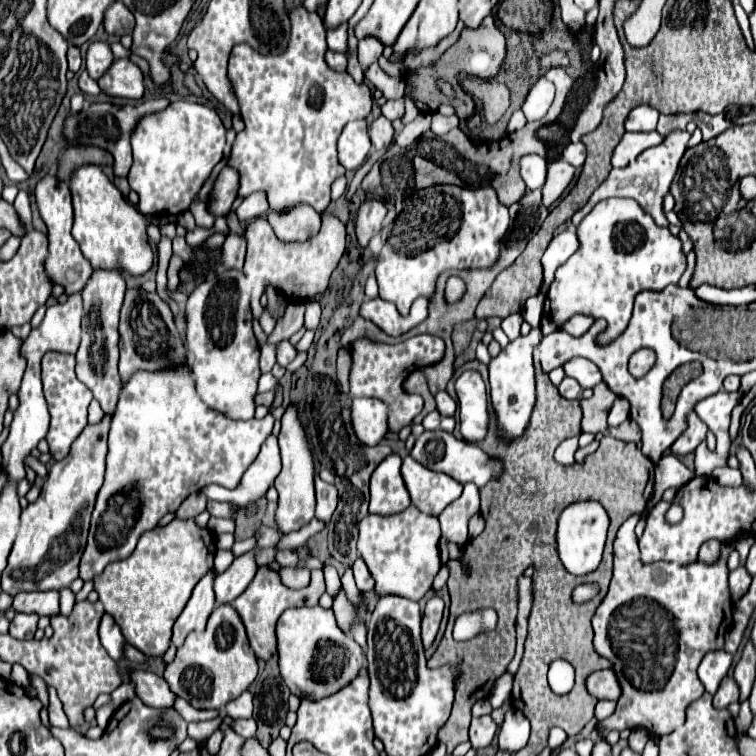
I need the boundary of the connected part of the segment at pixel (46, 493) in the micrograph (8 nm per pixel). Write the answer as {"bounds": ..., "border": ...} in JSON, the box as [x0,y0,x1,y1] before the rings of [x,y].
{"bounds":[2,414,112,596],"border":[[[104,414],[102,422],[88,424],[80,432],[70,454],[50,468],[38,500],[22,510],[22,524],[8,556],[8,566],[2,572],[2,590],[6,594],[16,596],[18,592],[32,590],[62,590],[78,578],[78,564],[82,548],[86,546],[90,514],[104,482],[110,420],[112,416]]]}

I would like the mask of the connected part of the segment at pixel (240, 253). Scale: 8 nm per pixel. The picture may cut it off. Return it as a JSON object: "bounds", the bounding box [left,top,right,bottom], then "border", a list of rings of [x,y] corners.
{"bounds":[220,234,246,268],"border":[[[228,234],[226,242],[222,244],[220,264],[228,268],[242,268],[244,254],[246,254],[246,238],[238,234]]]}

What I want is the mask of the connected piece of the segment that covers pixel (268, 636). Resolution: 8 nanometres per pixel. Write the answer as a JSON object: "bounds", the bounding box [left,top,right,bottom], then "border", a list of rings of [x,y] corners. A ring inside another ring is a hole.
{"bounds":[234,566,324,662],"border":[[[260,566],[262,574],[256,574],[254,580],[250,582],[250,586],[234,600],[234,608],[238,608],[238,614],[242,616],[244,624],[246,624],[246,632],[250,638],[250,646],[254,648],[256,656],[264,662],[268,662],[278,646],[276,646],[276,622],[280,618],[280,614],[286,608],[294,608],[294,606],[316,606],[318,598],[324,594],[324,574],[322,570],[312,570],[312,580],[306,588],[300,590],[290,590],[282,584],[280,574],[276,570],[272,570],[270,566]]]}

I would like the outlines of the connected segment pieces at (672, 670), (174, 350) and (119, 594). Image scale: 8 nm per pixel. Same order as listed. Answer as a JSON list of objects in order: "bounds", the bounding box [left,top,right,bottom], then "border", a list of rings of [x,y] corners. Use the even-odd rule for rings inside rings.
[{"bounds":[592,516,734,742],"border":[[[638,516],[628,518],[616,536],[614,542],[614,578],[610,584],[610,590],[602,604],[598,606],[594,618],[592,618],[592,630],[594,630],[594,648],[598,654],[608,658],[614,664],[614,672],[622,684],[622,698],[618,700],[616,712],[608,716],[606,720],[598,722],[598,728],[594,728],[594,742],[602,740],[612,730],[624,730],[624,728],[646,728],[650,736],[664,736],[676,730],[686,720],[686,708],[702,696],[702,684],[698,680],[698,664],[704,658],[704,654],[712,650],[724,648],[724,632],[730,626],[732,620],[732,598],[728,588],[728,554],[734,549],[734,541],[722,542],[720,558],[714,564],[706,562],[690,562],[686,566],[678,566],[672,562],[652,562],[644,564],[640,560],[640,548],[638,548],[638,536],[634,532],[634,526],[638,522]],[[630,638],[636,638],[636,650],[626,648],[626,644],[634,642]]]},{"bounds":[120,288,190,384],"border":[[[140,288],[126,290],[126,300],[120,316],[120,378],[126,384],[132,372],[160,372],[166,368],[178,368],[190,362],[188,344],[182,332],[176,328],[174,314],[158,294],[140,292]]]},{"bounds":[94,518,214,656],"border":[[[192,518],[172,520],[162,528],[144,532],[136,550],[126,560],[108,564],[106,572],[94,578],[94,590],[100,594],[104,610],[122,628],[128,644],[146,656],[162,656],[168,650],[172,626],[202,572],[212,568],[214,552],[214,534],[208,528],[198,528]]]}]

